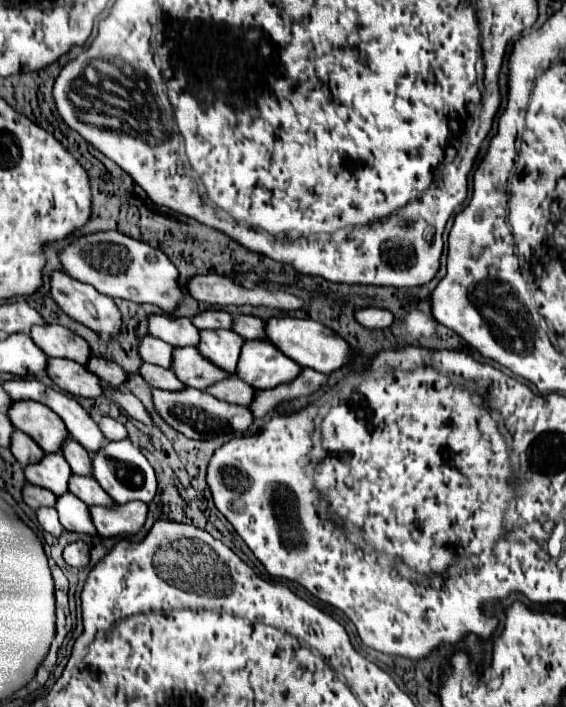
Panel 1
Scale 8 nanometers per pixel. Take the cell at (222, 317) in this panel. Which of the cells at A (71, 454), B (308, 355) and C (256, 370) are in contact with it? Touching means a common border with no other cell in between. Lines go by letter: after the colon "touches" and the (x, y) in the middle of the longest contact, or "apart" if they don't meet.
A: apart
B: apart
C: apart

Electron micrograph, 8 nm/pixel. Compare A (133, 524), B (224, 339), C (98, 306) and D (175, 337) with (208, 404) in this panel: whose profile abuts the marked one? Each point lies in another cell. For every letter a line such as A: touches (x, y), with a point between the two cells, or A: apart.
A: apart
B: apart
C: apart
D: apart

